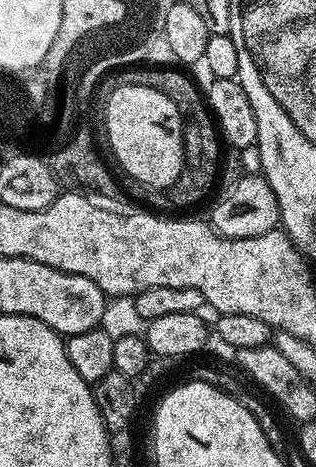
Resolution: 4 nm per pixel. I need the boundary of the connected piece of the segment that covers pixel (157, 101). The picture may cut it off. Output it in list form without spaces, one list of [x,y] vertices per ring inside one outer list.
[[[158,85],[119,87],[105,99],[107,142],[119,166],[143,186],[169,188],[183,171],[183,118],[166,89]]]

